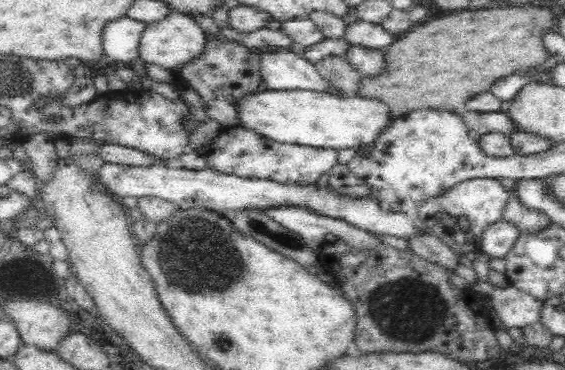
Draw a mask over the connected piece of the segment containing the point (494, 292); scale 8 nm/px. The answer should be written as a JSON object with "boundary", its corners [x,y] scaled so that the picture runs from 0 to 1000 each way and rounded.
{"boundary":[[[844,754],[844,762],[837,762],[832,776],[850,800],[869,808],[878,854],[896,884],[924,889],[954,865],[954,843],[963,816],[919,784],[908,768],[883,778]]]}

